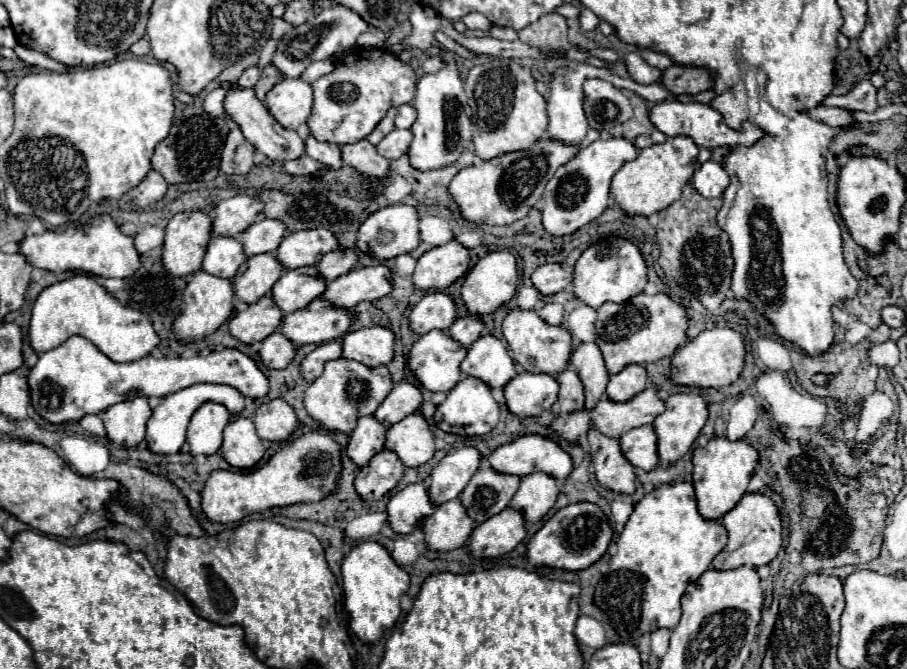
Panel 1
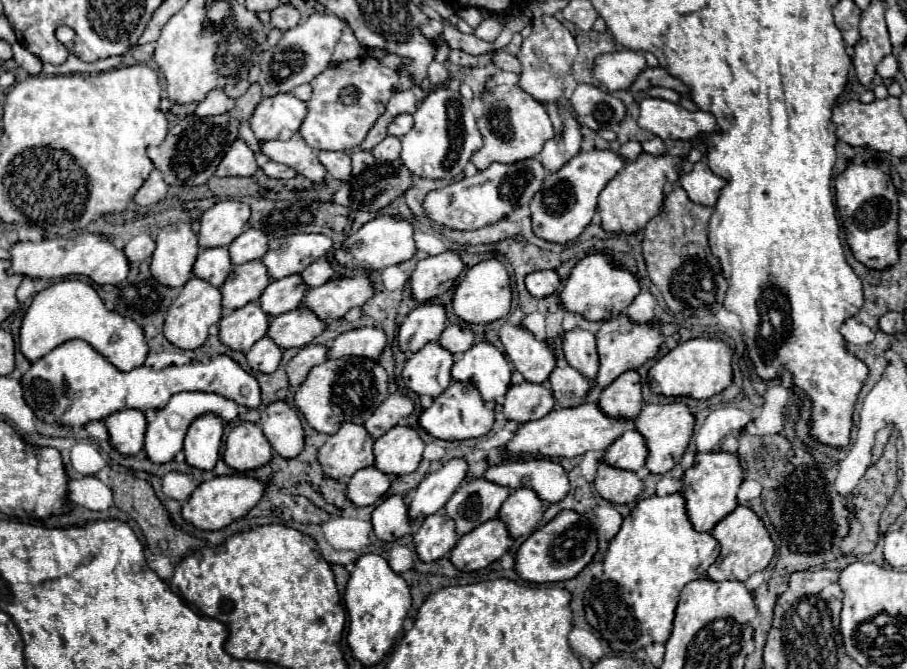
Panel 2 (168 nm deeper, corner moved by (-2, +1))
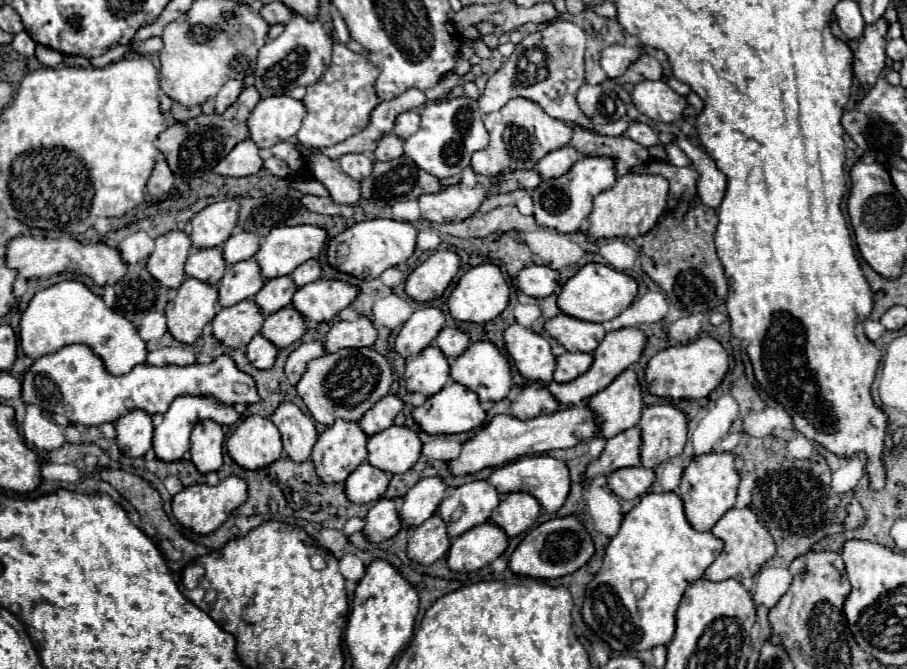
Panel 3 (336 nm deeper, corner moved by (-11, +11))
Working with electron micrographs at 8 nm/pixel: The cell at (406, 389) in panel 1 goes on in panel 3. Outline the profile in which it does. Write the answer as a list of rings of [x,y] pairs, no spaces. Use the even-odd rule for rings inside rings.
[[[387,395],[359,419],[359,427],[365,431],[365,435],[381,433],[383,429],[393,425],[395,415],[401,411],[403,411],[403,401],[397,395]]]

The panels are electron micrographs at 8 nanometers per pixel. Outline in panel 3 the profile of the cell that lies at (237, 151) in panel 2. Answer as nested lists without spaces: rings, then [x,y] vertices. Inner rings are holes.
[[[245,139],[215,165],[213,173],[223,177],[247,177],[255,175],[261,167],[263,161],[259,157],[259,149],[255,147],[255,143],[251,143],[251,139]]]

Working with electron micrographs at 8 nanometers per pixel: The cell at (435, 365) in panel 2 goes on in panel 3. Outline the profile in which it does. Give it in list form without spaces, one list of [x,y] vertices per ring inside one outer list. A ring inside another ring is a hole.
[[[435,345],[407,359],[405,367],[407,391],[431,397],[437,391],[441,391],[447,381],[449,381],[449,361]]]

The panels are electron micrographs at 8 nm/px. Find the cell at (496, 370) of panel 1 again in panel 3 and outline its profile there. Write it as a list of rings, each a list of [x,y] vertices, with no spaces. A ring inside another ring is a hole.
[[[485,341],[471,343],[469,349],[451,363],[451,379],[455,383],[461,383],[467,389],[475,391],[481,403],[501,401],[507,397],[507,393],[511,389],[511,371],[509,371],[509,363],[507,363],[505,355],[493,343],[485,343]]]

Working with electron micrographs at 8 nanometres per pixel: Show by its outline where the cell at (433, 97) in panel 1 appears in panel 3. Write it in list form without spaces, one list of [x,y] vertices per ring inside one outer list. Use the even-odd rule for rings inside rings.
[[[455,97],[449,101],[427,101],[421,113],[419,131],[405,141],[405,155],[423,171],[437,179],[459,175],[471,161],[475,151],[487,147],[487,131],[477,109],[477,101]]]

